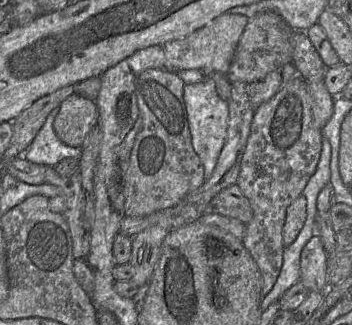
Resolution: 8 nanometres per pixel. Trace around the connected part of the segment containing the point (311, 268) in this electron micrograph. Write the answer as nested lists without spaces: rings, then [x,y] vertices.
[[[315,234],[302,249],[300,258],[301,282],[309,291],[325,293],[329,289],[327,258],[321,238]]]

